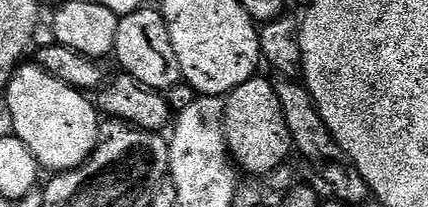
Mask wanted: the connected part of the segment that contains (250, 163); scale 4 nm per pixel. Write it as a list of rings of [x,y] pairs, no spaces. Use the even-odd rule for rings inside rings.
[[[253,78],[242,82],[242,86],[238,86],[228,93],[224,105],[224,141],[228,144],[228,150],[235,167],[241,173],[249,172],[252,175],[249,177],[252,178],[263,178],[276,168],[285,167],[287,160],[284,159],[290,154],[293,155],[294,152],[290,130],[286,130],[286,118],[282,114],[282,106],[273,81],[260,79]]]

